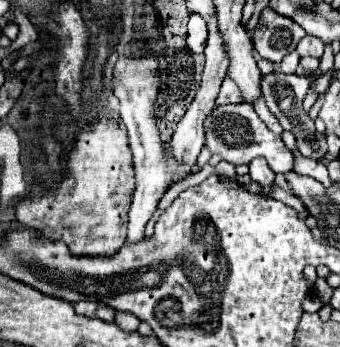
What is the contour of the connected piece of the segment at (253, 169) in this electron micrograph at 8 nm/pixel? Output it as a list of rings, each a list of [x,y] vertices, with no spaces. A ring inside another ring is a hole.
[[[255,158],[251,164],[249,164],[249,176],[259,182],[261,186],[271,186],[273,180],[275,180],[275,172],[267,166],[265,158]]]

